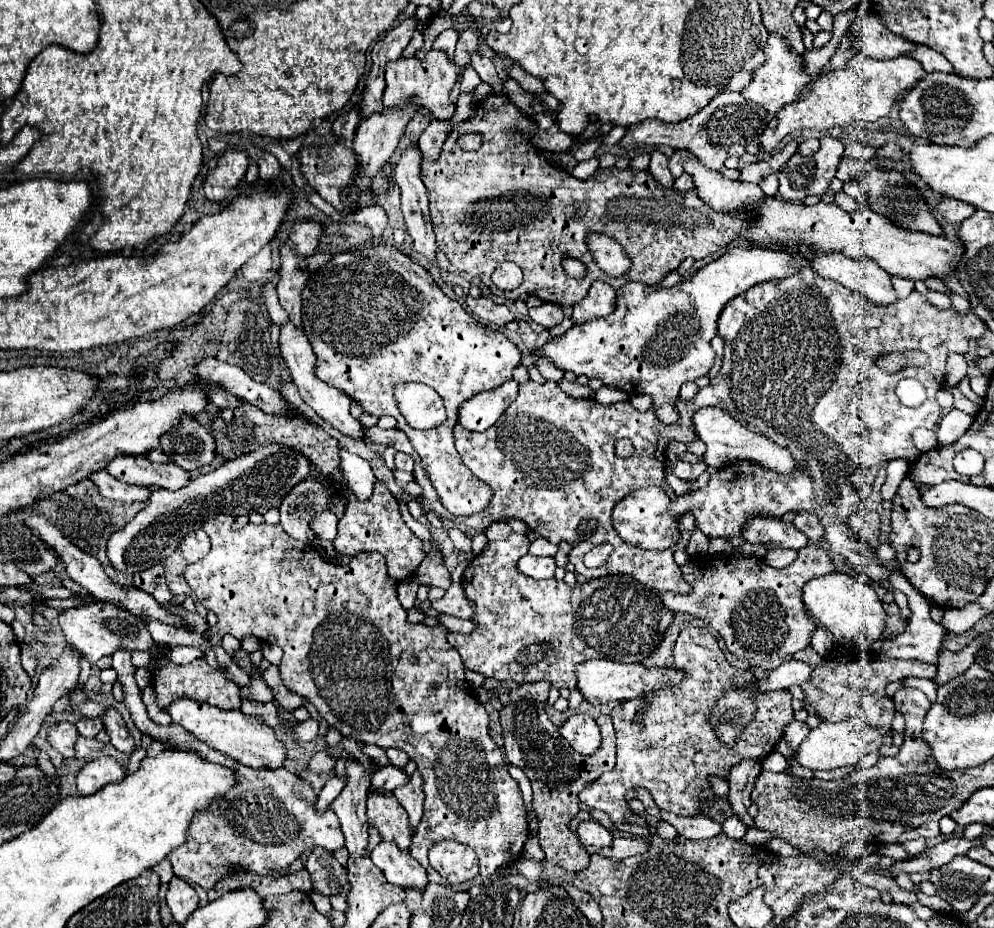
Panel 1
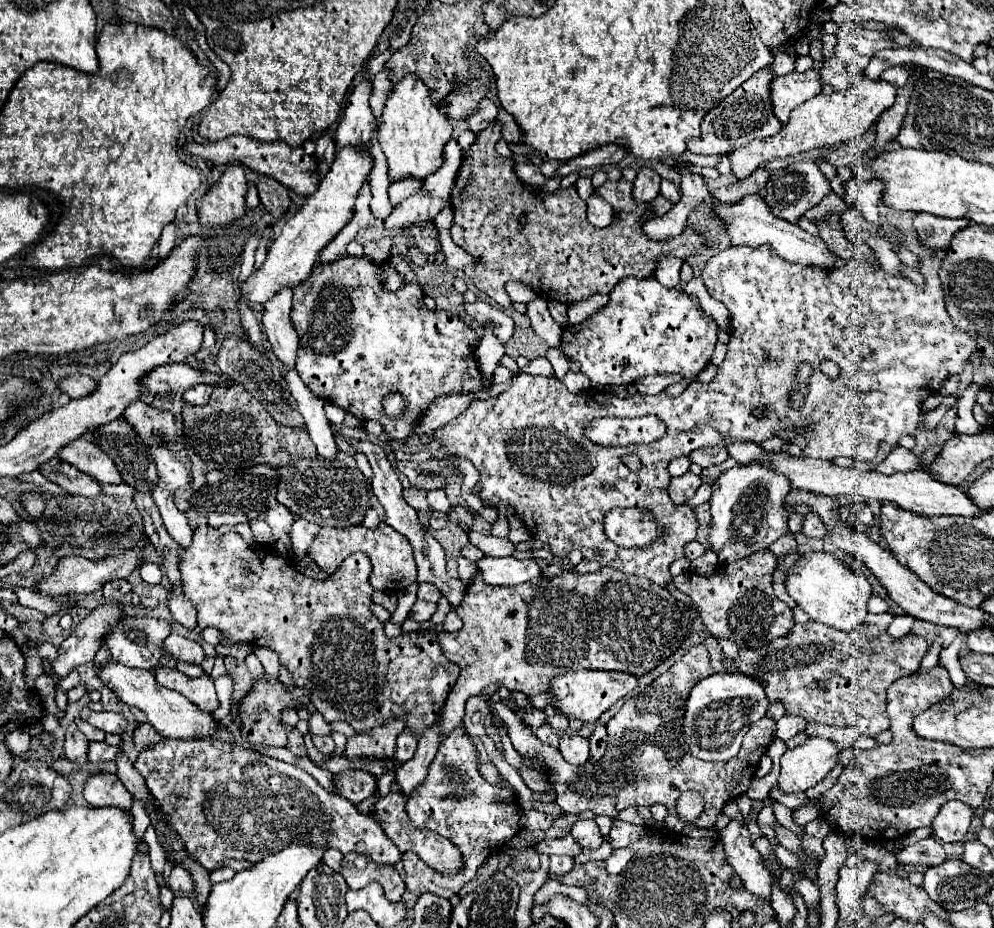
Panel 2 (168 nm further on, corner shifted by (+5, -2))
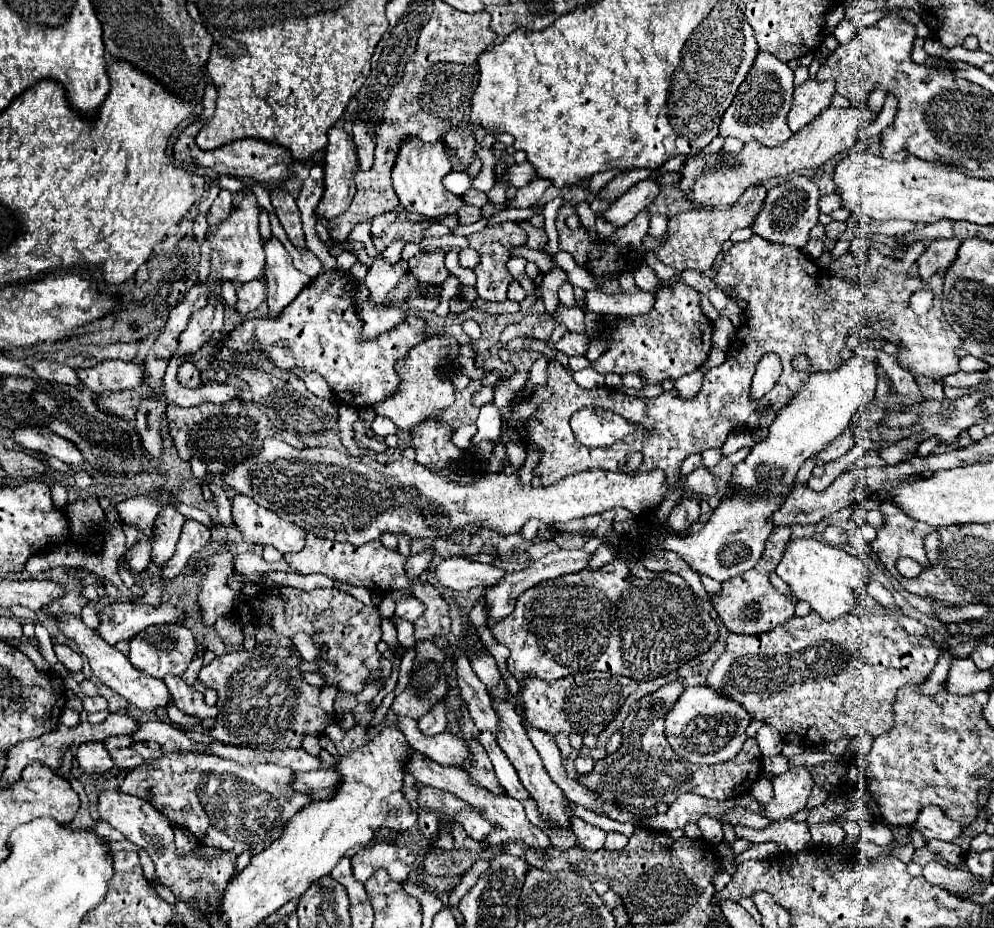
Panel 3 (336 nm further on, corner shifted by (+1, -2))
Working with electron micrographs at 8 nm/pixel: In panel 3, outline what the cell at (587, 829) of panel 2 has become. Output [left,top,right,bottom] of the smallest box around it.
[571,818,605,850]

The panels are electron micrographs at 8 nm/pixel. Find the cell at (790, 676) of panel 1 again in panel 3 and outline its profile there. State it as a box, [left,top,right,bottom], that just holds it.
[665,684,751,766]

